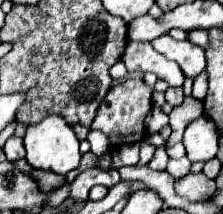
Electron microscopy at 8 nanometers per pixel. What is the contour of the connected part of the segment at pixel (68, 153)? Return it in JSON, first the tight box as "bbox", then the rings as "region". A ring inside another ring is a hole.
{"bbox":[26,116,80,176],"region":[[[46,116],[26,130],[26,162],[32,168],[66,176],[80,164],[78,144],[76,134],[60,116]]]}

